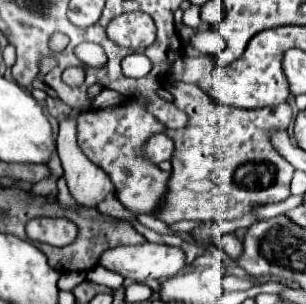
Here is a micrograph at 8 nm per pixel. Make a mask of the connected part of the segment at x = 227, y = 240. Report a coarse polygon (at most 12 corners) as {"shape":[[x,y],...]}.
{"shape":[[236,234],[216,236],[216,246],[230,258],[242,256]]}

